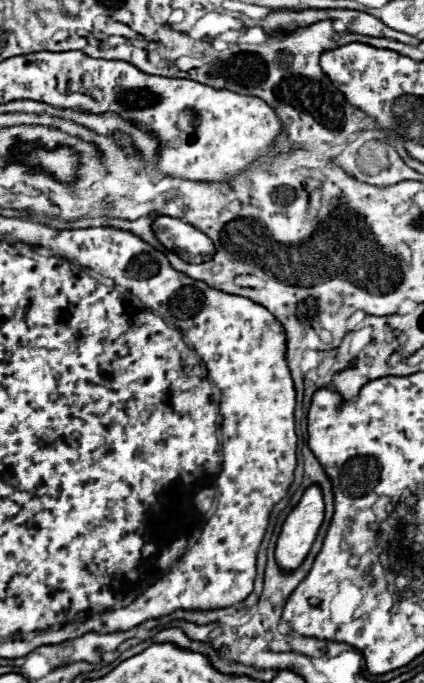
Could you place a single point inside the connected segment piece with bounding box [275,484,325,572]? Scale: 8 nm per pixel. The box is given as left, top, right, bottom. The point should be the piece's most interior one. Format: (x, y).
(299, 530)

